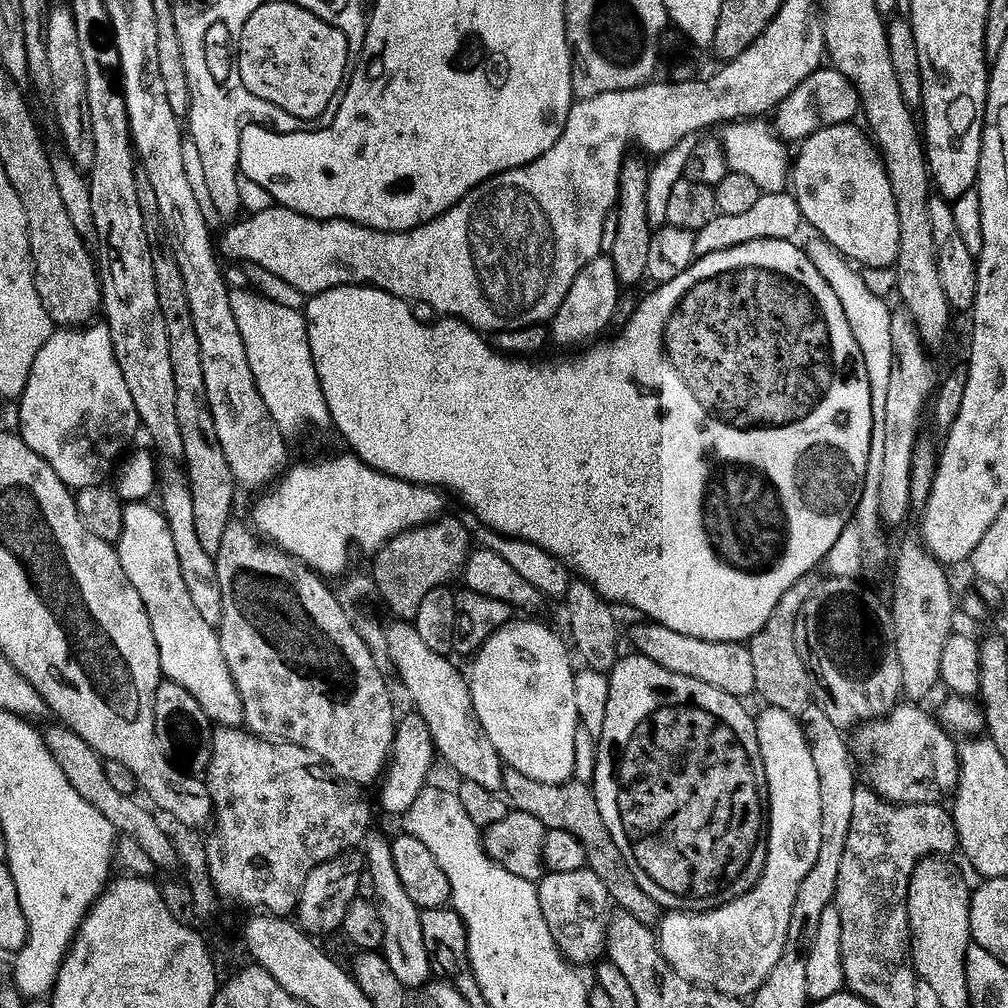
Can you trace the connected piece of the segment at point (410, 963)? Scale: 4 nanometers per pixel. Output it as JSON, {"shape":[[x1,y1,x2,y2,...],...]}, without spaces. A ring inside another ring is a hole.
{"shape":[[390,866,384,868,369,867,366,872,367,879,372,879,372,892,374,903,382,920,382,942,380,948,387,964,402,982,405,989,411,990,427,984,430,973,433,971,432,963,426,954,426,942,422,938,422,922,420,921,421,909,406,894,406,889,402,887,401,880,398,879,398,870],[376,895,376,896,375,896],[429,972,429,973,428,973]]}

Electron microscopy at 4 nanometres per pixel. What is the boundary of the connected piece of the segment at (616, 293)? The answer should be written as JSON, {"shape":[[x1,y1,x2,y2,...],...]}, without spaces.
{"shape":[[601,254,590,258,578,274,574,274,574,282,570,282,570,290,566,290,566,298,558,306,558,310,550,321,550,340,554,344,587,345,601,335,600,331,612,320,616,307,620,304,622,285,614,274,614,262,611,255]]}

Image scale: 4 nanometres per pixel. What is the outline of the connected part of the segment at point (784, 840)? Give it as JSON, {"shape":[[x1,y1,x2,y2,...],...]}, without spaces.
{"shape":[[767,706,761,709,760,713,755,713,754,719,768,787,768,849,762,874,746,894,717,908,705,912,665,911,660,920,660,930,658,928,660,953,675,972,682,974,682,978,686,978,691,984,701,984,703,988,712,988,715,992,741,998,755,994,758,986,766,982,766,974,774,970,774,962,782,958,782,950,786,946,786,930,790,930,790,910,794,910,798,886,802,886,802,878,810,874,810,866,814,866,818,859,818,845,822,843,818,770,814,770,814,758,810,758,806,731,796,721,799,719,793,713]]}

